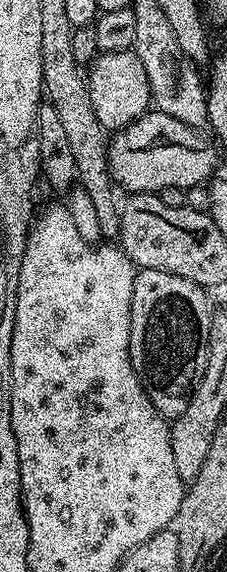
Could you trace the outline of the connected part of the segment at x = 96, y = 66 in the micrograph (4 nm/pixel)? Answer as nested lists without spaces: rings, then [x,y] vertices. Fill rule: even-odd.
[[[133,51],[126,53],[99,53],[85,73],[93,115],[108,131],[126,129],[127,126],[152,108],[149,75],[141,67],[141,59]]]

